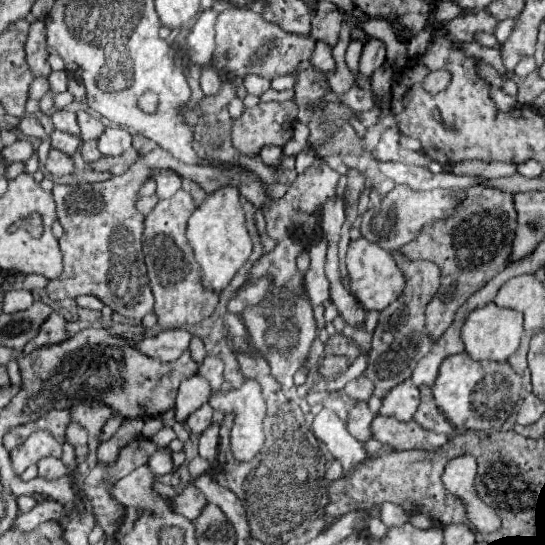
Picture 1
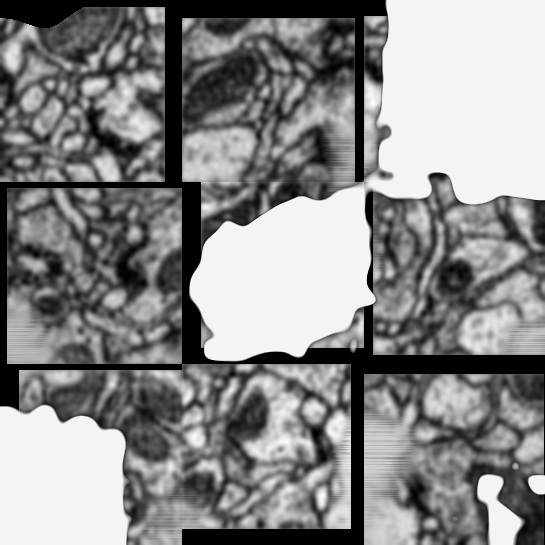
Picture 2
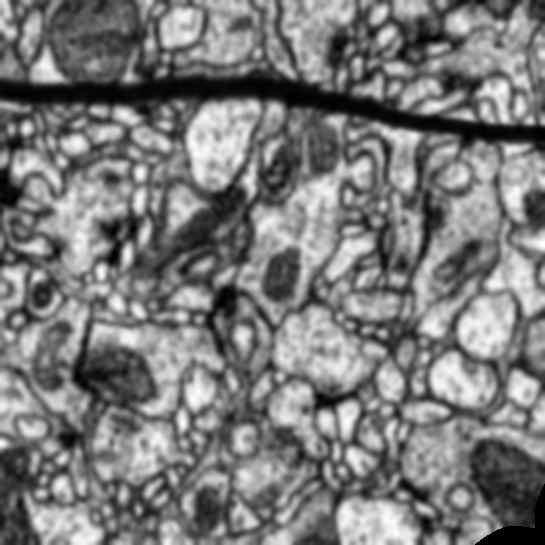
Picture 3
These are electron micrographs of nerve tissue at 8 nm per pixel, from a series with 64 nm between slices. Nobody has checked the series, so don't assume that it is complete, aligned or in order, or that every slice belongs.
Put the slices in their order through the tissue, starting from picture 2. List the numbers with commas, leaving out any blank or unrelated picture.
2, 3, 1

